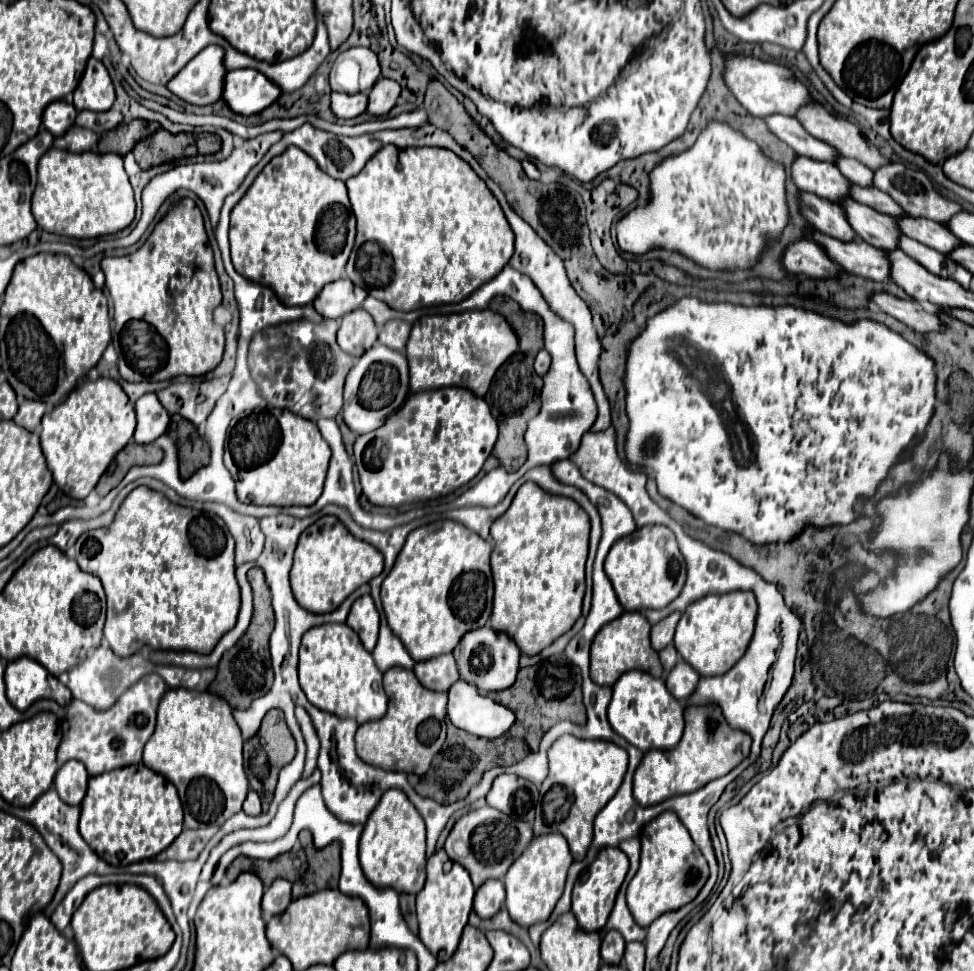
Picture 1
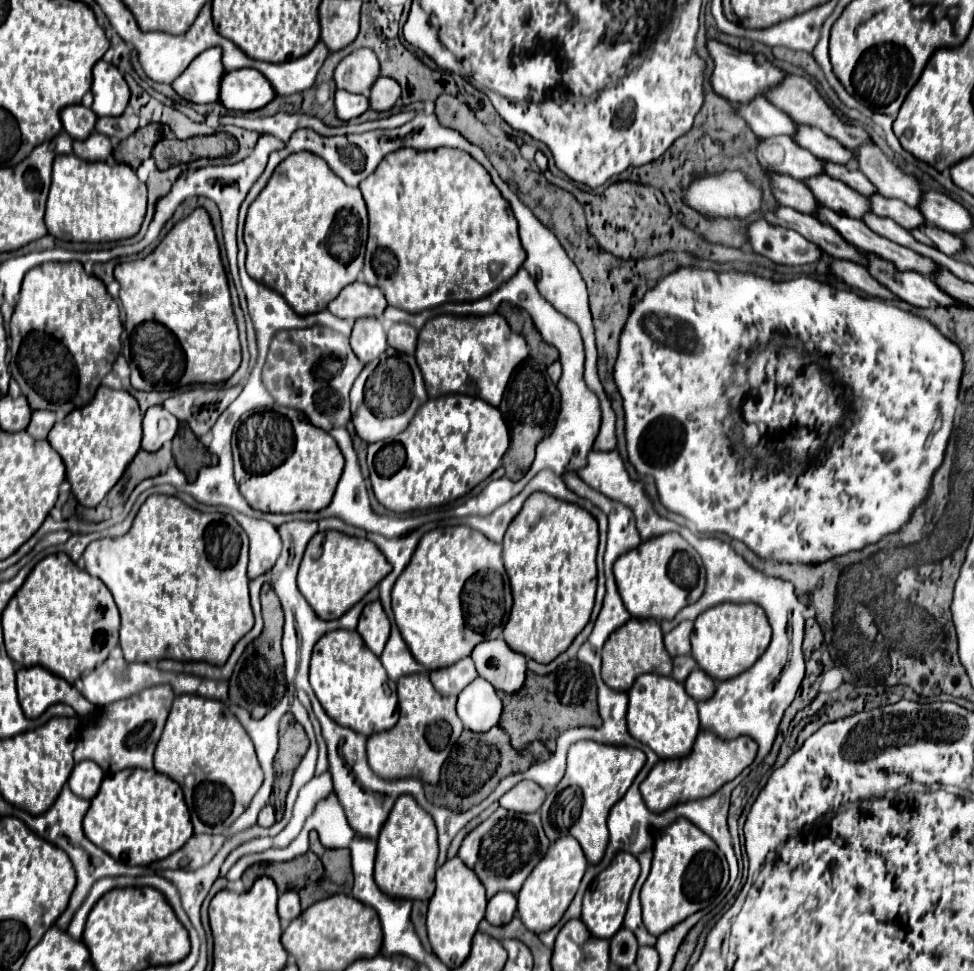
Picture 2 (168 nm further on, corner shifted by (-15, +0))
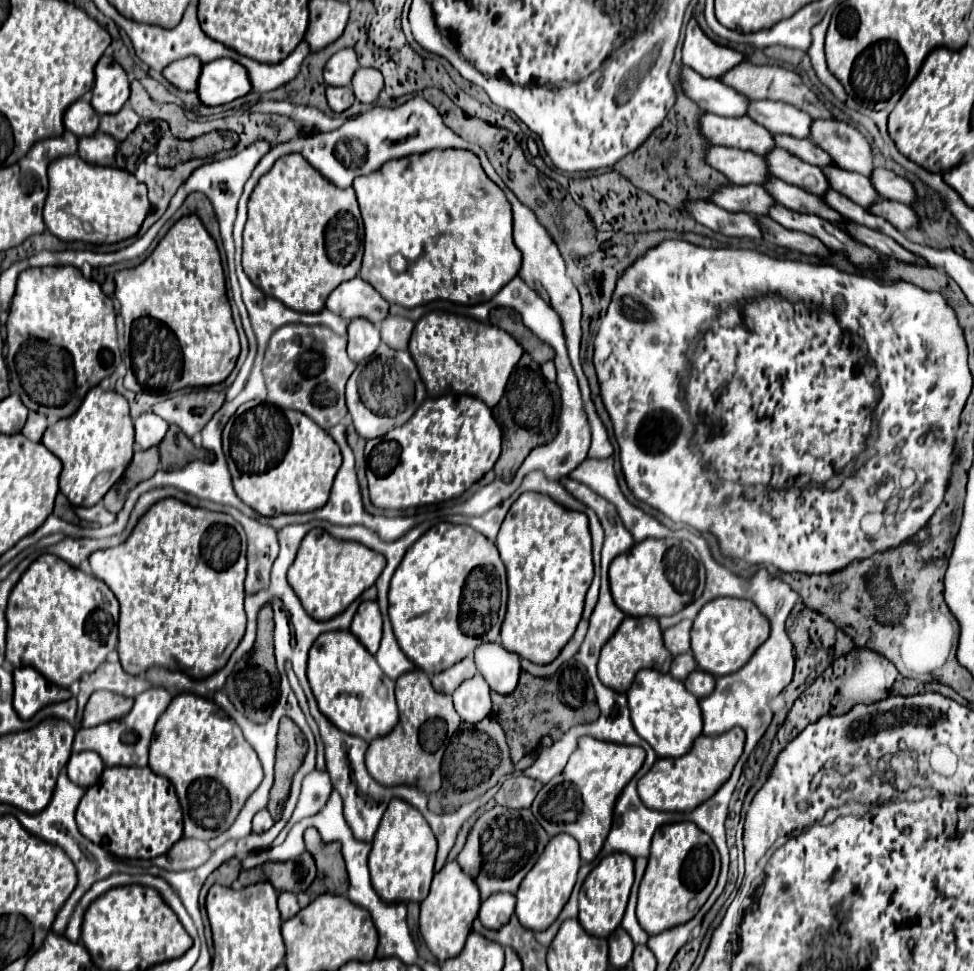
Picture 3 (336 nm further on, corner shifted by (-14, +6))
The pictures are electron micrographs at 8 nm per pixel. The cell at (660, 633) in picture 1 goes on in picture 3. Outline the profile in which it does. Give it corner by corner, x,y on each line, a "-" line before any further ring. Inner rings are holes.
681,620
679,624
667,628
663,632
663,640
665,640
665,646
667,650
673,654
673,656
679,656
683,652
689,652
689,632
691,632
691,620

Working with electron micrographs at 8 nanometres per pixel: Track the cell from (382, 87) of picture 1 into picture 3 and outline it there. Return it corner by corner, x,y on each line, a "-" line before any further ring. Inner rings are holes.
359,68
351,78
351,88
361,104
373,104
383,90
383,76
375,68

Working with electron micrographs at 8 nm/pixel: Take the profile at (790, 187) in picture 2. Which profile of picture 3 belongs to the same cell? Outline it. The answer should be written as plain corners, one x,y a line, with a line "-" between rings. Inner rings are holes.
709,146
705,160
711,168
725,174
733,184
761,184
769,176
763,158
755,152
745,152
727,146

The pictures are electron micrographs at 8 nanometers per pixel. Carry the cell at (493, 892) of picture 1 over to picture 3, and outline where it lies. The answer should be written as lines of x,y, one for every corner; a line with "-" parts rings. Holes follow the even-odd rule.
499,892
489,896
479,910
479,920
489,930
499,930
509,922
515,912
515,896
507,892

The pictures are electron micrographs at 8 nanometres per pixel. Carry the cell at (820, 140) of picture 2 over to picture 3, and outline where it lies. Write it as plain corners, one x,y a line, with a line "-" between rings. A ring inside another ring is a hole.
751,100
751,112
747,112
749,118
755,118
761,126
767,126
773,134
789,134
795,138
809,138
809,126
811,118
783,102
767,102
767,100

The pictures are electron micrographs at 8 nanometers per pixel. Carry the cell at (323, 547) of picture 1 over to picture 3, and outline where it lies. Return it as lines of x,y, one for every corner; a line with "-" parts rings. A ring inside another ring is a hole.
313,528
301,542
295,562
289,566
287,582
313,620
331,620
341,614
357,596
375,584
385,568
385,558
357,542
337,540
321,528

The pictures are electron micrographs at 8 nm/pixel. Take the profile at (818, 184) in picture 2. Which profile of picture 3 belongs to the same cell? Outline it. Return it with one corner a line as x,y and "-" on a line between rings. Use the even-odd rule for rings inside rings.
783,148
771,150
771,154
767,154
767,158
763,158
763,160
765,160
771,176
785,180
787,184
799,186
815,196
821,196
829,188
829,182
825,180
823,172
817,166
811,166
811,164
795,158
793,154
789,154

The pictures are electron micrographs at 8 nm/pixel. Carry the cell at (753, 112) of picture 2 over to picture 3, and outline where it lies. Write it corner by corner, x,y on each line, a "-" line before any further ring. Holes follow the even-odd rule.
681,66
681,88
705,112
719,116
745,116
747,112
747,96
731,90
715,78
703,78
687,66

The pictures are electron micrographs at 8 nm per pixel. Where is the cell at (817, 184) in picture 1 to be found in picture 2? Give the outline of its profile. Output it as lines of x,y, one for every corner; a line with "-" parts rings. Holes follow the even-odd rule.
772,136
762,140
756,148
756,156
764,168
778,174
788,174
800,182
826,174
826,162
812,156
806,148
800,148
790,136

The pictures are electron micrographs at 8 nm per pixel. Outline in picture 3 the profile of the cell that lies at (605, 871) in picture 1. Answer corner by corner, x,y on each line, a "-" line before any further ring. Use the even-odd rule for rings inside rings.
615,852
603,858
587,876
583,882
581,894
579,894
579,922
581,926
597,938
607,938
619,924
629,900
629,892
633,886
633,860
623,854

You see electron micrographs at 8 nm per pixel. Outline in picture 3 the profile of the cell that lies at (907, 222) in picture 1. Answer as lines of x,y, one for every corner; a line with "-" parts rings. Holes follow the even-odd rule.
823,166
823,176
831,182
833,190
839,190
839,194
851,198
855,204
869,208
873,202
879,200
879,194
867,180
867,176
847,172
839,166

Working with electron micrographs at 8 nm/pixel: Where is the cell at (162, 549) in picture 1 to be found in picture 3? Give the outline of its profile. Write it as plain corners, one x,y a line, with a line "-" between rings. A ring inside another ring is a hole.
167,498
147,510
127,542
91,554
89,564
93,574
103,580
119,600
117,652
123,670
129,674
145,674
147,668
161,666
167,670
183,670
195,680
203,680
227,664
227,658
231,658
245,634
245,532
239,522
227,514
207,512

